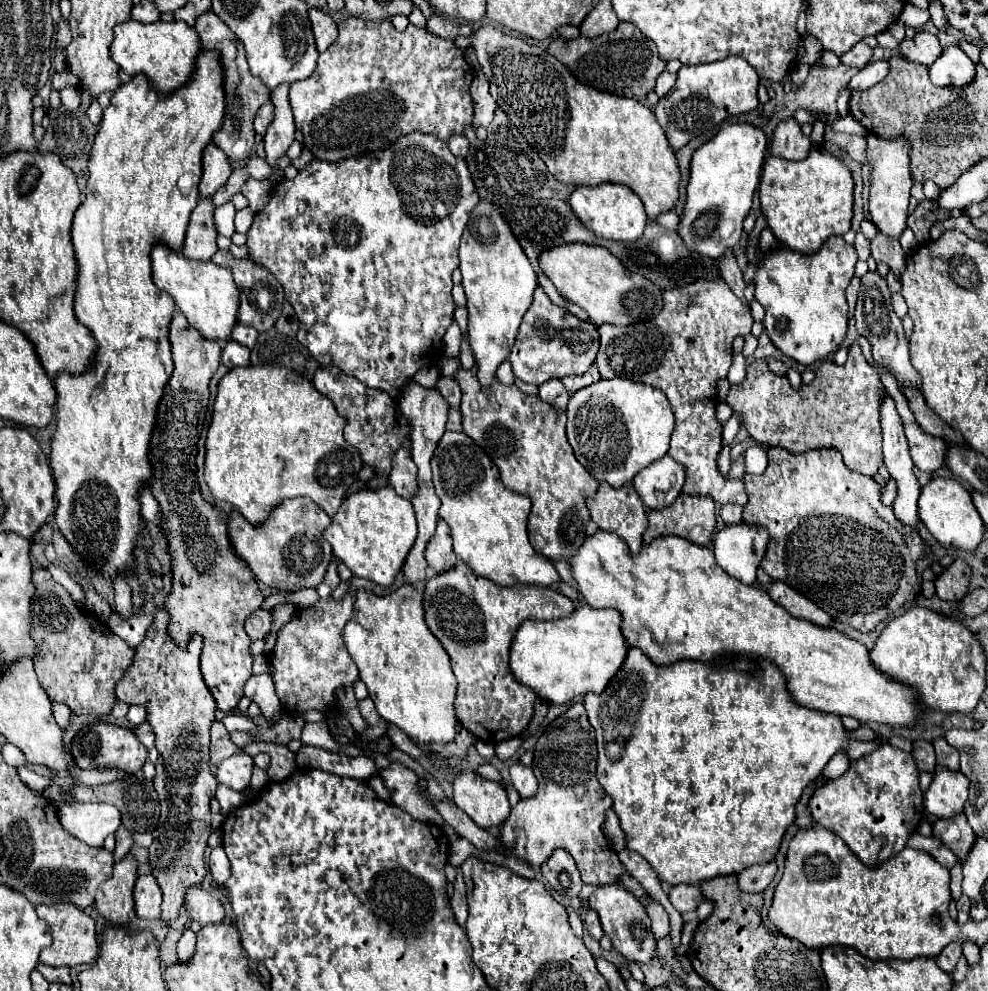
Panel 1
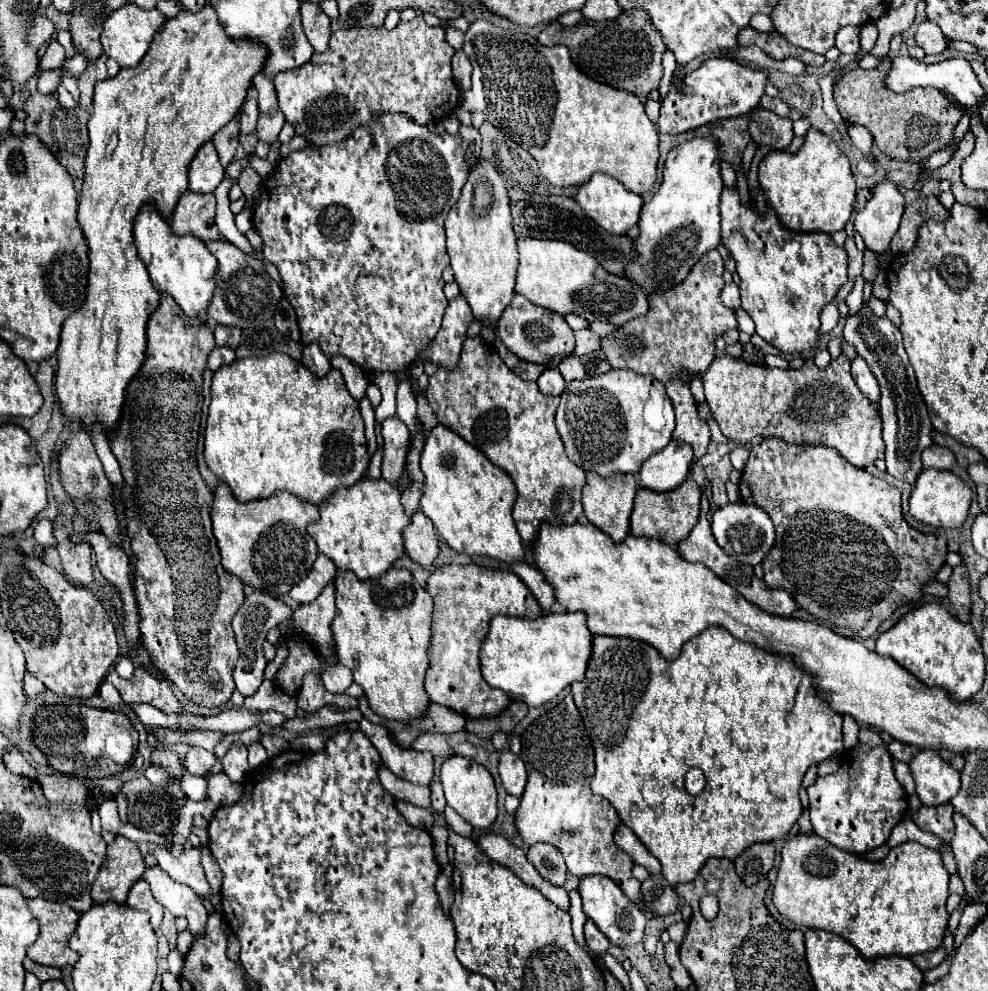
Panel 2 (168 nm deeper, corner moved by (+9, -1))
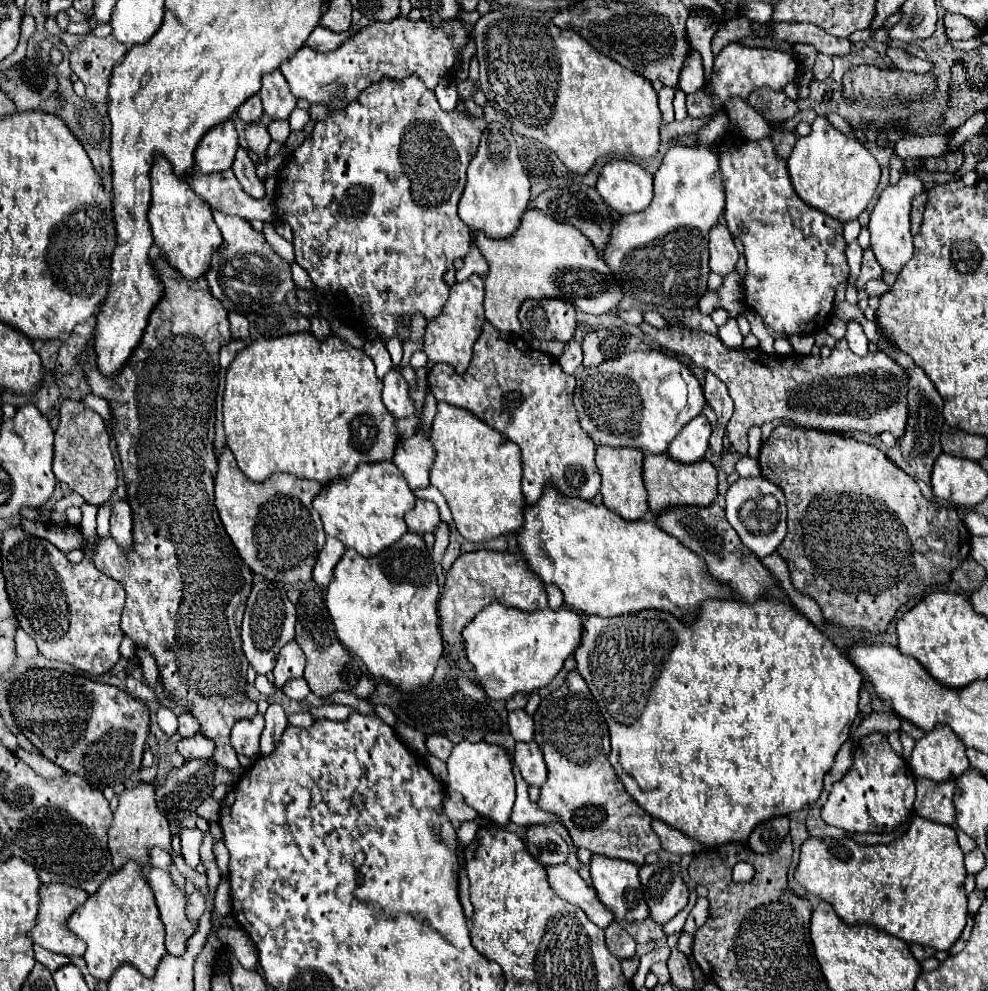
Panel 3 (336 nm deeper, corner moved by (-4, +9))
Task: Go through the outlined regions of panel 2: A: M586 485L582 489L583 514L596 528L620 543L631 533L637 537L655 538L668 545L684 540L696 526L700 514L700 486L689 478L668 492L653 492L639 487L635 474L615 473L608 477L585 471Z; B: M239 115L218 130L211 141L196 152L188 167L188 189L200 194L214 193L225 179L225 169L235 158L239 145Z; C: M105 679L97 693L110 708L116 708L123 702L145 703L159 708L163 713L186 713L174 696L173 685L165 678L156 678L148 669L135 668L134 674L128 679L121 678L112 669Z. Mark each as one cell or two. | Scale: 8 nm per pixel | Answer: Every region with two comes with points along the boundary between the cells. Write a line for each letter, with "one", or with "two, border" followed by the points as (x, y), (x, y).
A: two, border (638, 486), (629, 515), (630, 532)
B: two, border (211, 140), (220, 164), (224, 169)
C: two, border (106, 681), (113, 685), (123, 701)

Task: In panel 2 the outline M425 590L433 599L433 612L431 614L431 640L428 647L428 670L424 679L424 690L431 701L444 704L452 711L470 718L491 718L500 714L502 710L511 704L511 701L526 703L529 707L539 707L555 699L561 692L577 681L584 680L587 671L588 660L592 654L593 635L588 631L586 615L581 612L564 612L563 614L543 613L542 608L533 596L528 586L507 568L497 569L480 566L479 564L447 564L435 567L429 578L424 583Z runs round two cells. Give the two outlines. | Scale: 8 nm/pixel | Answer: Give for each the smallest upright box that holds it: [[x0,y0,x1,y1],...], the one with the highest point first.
[[424,564,542,718],[480,612,592,707]]

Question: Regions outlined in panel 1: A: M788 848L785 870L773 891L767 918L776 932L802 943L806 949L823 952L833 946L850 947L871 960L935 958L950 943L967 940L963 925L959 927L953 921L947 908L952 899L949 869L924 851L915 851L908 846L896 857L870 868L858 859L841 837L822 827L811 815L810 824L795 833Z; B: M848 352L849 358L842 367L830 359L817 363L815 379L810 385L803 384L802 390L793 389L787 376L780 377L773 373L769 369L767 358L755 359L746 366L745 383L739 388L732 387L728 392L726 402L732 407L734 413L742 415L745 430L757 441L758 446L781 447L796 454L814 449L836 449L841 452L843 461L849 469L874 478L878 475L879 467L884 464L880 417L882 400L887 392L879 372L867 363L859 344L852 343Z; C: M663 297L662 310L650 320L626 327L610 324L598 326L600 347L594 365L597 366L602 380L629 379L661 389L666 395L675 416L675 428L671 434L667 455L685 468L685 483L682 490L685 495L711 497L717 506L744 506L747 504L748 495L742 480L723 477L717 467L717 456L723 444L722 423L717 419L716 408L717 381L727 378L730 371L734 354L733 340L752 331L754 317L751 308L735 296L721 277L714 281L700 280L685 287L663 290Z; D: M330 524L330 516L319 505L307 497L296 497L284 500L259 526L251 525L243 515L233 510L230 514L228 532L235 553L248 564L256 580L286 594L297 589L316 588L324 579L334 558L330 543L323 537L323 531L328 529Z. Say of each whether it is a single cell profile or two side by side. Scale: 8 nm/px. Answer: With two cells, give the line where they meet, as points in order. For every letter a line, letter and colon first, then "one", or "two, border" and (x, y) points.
A: one
B: one
C: one
D: one

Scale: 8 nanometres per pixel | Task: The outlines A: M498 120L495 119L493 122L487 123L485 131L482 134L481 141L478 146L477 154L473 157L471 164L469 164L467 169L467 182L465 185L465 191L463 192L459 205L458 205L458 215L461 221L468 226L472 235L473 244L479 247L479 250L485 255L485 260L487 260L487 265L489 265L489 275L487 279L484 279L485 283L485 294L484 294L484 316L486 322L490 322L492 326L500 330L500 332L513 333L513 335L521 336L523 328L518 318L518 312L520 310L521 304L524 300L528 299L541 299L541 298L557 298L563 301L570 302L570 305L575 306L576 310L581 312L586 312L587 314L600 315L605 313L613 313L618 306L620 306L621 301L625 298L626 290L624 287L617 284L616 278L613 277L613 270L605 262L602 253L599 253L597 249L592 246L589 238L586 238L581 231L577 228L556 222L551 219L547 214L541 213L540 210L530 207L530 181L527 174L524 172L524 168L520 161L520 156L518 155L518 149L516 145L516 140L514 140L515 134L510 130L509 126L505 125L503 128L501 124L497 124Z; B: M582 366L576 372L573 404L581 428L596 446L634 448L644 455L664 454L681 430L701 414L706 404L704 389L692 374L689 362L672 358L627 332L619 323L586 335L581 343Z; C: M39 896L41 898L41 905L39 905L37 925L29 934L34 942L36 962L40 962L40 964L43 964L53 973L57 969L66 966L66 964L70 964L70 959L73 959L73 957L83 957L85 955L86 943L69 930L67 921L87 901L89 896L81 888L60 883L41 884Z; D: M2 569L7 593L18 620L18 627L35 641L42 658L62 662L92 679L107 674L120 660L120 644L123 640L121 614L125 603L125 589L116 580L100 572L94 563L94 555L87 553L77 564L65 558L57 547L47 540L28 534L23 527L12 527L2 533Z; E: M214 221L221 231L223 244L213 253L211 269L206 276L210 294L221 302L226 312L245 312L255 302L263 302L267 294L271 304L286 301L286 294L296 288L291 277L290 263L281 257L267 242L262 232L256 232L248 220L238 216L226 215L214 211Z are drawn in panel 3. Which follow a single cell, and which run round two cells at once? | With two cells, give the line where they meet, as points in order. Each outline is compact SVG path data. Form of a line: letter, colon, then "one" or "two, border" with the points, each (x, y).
A: two, border (530, 207), (521, 216), (516, 231), (509, 237), (491, 238), (481, 232), (473, 234)
B: two, border (658, 352), (655, 350), (624, 352), (603, 361), (599, 365), (582, 365)
C: two, border (34, 944), (37, 943), (49, 951), (60, 953), (70, 958)
D: one
E: one

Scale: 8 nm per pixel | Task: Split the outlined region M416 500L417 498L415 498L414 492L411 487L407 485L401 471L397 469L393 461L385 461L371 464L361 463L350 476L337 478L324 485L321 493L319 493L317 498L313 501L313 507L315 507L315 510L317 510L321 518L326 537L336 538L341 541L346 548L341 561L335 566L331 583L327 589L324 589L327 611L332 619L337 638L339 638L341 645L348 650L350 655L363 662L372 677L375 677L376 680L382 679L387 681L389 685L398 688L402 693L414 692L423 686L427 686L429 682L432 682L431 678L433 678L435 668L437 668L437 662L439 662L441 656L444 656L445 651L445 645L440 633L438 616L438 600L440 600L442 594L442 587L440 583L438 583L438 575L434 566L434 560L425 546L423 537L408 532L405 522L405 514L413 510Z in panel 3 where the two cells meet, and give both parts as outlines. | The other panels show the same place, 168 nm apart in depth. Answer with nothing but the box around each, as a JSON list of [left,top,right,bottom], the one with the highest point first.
[[313,461,417,558],[324,531,445,693]]

